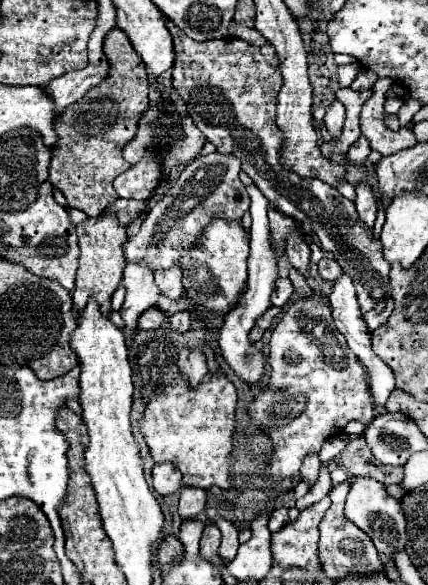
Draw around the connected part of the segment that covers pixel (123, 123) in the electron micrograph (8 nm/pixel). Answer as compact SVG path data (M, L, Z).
M114 28L106 34L104 54L110 64L106 78L88 90L80 102L68 106L54 122L58 140L50 162L50 182L64 194L68 208L78 208L94 218L118 200L112 182L130 166L122 158L122 150L134 138L138 120L148 108L150 88L146 66L122 30Z

